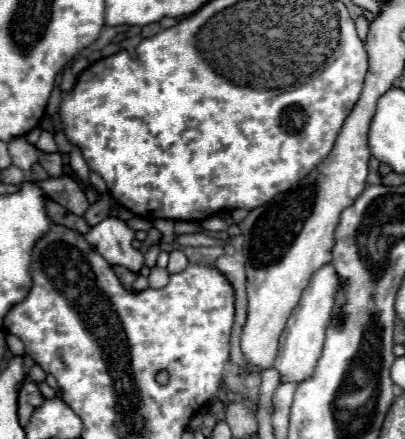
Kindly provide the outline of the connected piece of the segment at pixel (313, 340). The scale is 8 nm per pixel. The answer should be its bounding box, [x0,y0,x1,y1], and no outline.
[276,265,338,383]

